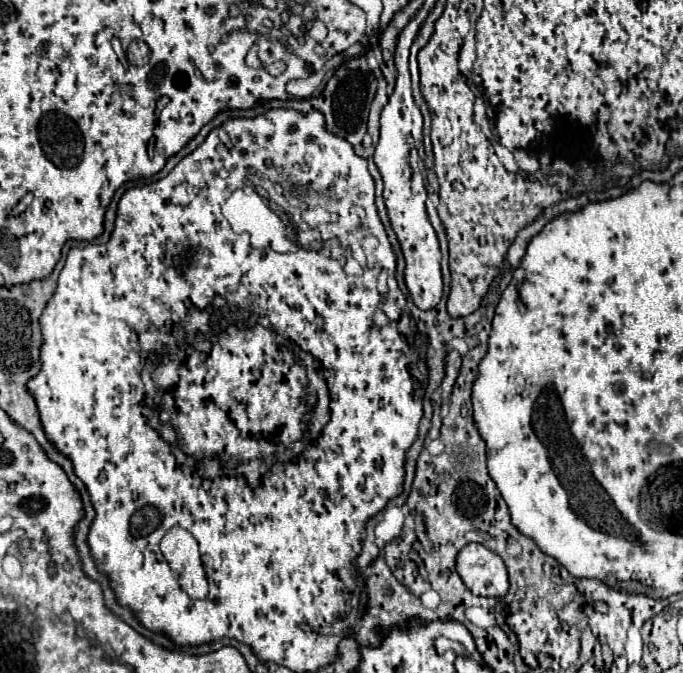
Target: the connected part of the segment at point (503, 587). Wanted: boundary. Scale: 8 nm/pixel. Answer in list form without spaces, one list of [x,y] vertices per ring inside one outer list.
[[[467,544],[457,556],[457,572],[477,596],[503,598],[509,590],[505,562],[481,544]]]

